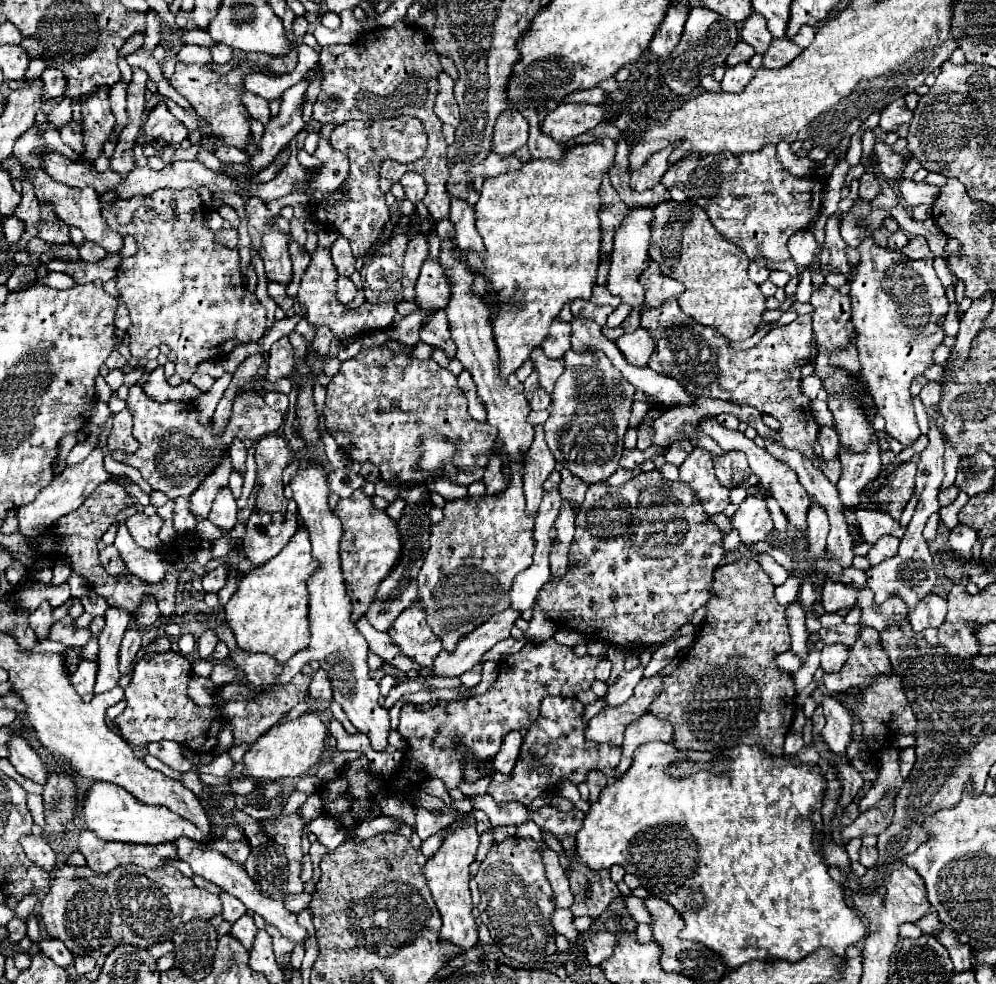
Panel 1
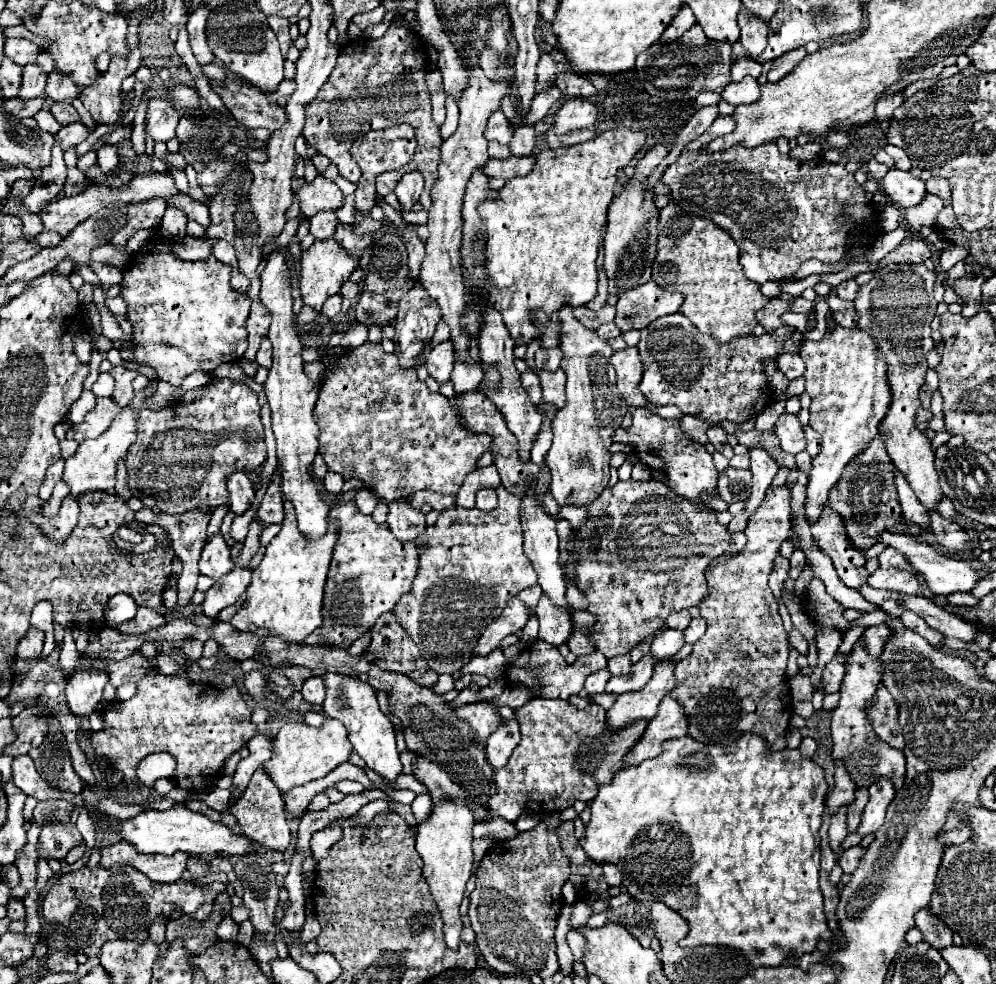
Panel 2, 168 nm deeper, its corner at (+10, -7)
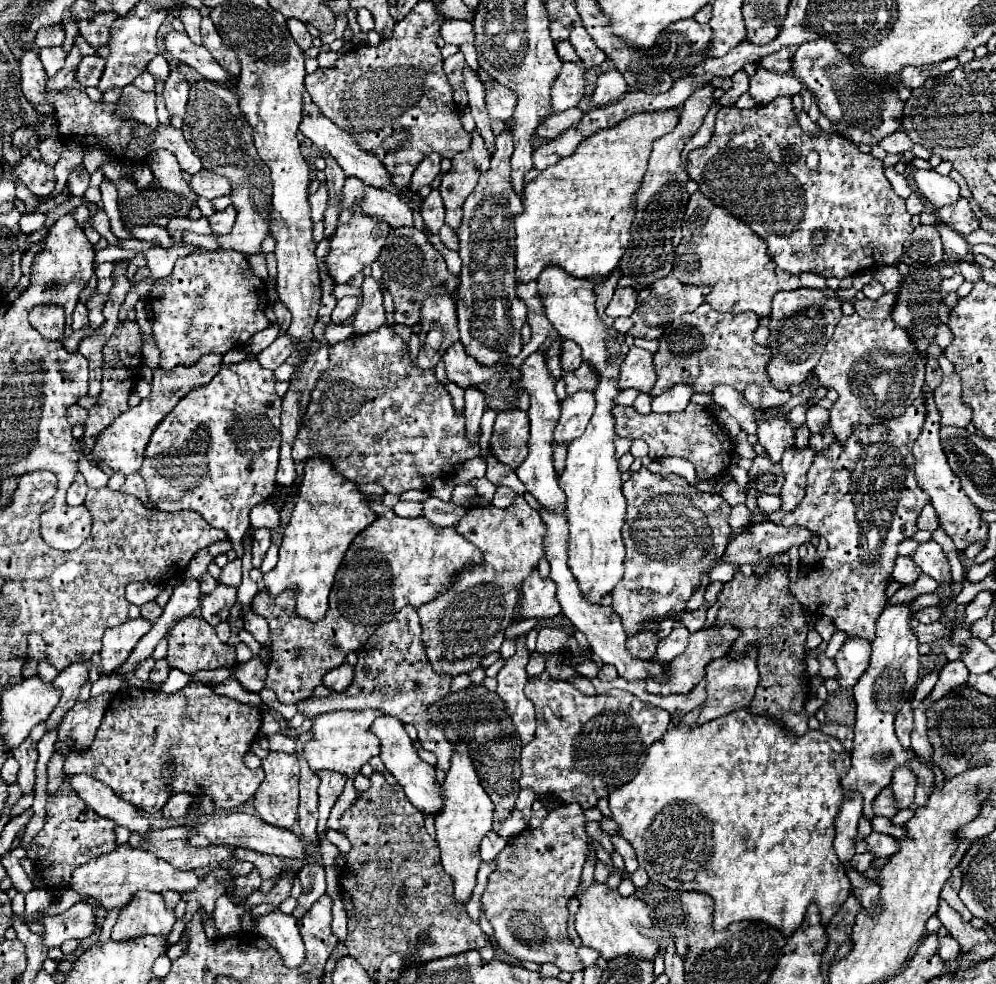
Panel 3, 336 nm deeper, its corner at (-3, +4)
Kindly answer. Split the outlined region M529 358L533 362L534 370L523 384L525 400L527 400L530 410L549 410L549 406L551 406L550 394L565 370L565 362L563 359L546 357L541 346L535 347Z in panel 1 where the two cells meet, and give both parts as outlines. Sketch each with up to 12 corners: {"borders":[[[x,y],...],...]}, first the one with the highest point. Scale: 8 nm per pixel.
{"borders":[[[541,346],[529,358],[539,373],[540,386],[552,394],[565,370],[563,359],[549,359]],[[533,370],[523,391],[530,410],[549,410],[550,394]]]}

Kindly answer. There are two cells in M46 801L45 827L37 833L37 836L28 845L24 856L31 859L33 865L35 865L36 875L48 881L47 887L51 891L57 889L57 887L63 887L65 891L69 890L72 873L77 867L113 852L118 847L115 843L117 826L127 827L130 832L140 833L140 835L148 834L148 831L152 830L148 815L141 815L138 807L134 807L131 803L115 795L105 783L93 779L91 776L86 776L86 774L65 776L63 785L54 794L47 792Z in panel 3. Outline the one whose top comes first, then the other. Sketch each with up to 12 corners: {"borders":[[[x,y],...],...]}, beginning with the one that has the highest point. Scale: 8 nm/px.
{"borders":[[[86,774],[65,784],[101,817],[148,834],[148,815]],[[65,782],[24,856],[51,891],[111,853],[117,826]]]}

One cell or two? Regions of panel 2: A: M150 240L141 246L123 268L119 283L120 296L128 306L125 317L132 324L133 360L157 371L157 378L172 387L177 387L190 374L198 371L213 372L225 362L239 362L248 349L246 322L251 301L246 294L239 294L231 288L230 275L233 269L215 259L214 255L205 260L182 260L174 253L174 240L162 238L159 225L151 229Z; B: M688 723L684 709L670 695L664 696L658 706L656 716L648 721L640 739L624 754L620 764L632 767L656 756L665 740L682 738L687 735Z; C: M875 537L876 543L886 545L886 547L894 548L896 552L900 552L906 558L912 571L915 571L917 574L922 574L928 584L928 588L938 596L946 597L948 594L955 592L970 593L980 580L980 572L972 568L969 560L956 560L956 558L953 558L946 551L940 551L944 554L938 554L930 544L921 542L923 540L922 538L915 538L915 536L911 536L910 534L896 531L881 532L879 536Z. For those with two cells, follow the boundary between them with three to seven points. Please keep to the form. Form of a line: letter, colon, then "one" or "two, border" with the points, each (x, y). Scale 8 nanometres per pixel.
A: one
B: one
C: one

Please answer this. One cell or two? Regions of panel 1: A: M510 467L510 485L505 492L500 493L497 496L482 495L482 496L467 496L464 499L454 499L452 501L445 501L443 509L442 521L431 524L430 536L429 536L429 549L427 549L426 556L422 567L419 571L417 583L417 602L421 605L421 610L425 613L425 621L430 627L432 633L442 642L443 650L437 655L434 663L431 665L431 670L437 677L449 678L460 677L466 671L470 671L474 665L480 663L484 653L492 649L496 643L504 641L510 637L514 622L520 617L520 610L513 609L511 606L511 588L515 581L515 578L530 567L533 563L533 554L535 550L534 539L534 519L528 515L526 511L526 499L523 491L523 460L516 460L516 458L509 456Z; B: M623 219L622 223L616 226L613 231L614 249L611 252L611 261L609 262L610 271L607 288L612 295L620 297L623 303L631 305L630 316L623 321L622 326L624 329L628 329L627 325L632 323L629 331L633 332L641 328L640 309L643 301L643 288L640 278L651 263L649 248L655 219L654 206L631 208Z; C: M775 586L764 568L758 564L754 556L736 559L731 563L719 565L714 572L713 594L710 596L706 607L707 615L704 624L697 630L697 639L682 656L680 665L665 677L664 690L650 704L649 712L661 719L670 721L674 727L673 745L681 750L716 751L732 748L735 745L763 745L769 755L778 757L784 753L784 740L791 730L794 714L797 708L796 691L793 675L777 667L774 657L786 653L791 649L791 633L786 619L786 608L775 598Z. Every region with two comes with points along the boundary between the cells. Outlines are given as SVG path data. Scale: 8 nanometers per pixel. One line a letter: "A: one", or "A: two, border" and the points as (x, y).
A: two, border (511, 606), (496, 612), (488, 620), (464, 636), (452, 652), (443, 650)
B: one
C: one

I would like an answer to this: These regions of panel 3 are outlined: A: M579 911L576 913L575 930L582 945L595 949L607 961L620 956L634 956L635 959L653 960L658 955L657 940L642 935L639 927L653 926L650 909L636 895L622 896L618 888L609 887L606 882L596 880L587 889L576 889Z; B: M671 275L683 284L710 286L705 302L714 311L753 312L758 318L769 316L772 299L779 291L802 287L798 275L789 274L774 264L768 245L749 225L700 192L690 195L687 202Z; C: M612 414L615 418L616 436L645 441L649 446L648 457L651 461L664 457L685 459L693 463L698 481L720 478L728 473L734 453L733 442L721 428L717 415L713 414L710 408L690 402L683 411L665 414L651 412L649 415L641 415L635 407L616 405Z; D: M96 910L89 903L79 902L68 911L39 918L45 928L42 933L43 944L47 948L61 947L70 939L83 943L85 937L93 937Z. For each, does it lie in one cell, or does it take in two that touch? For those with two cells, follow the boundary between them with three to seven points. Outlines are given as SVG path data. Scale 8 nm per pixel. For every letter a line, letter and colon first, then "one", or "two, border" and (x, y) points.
A: one
B: one
C: one
D: one

